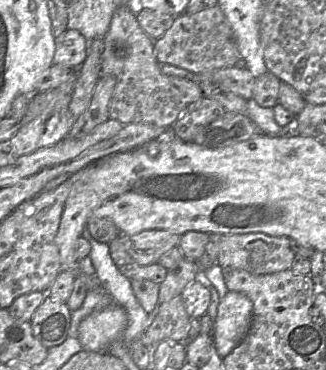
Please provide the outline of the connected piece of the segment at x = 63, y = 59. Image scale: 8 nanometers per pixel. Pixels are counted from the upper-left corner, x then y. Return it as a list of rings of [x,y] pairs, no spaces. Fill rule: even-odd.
[[[67,29],[56,39],[53,64],[67,68],[80,67],[87,55],[88,41],[74,29]]]

